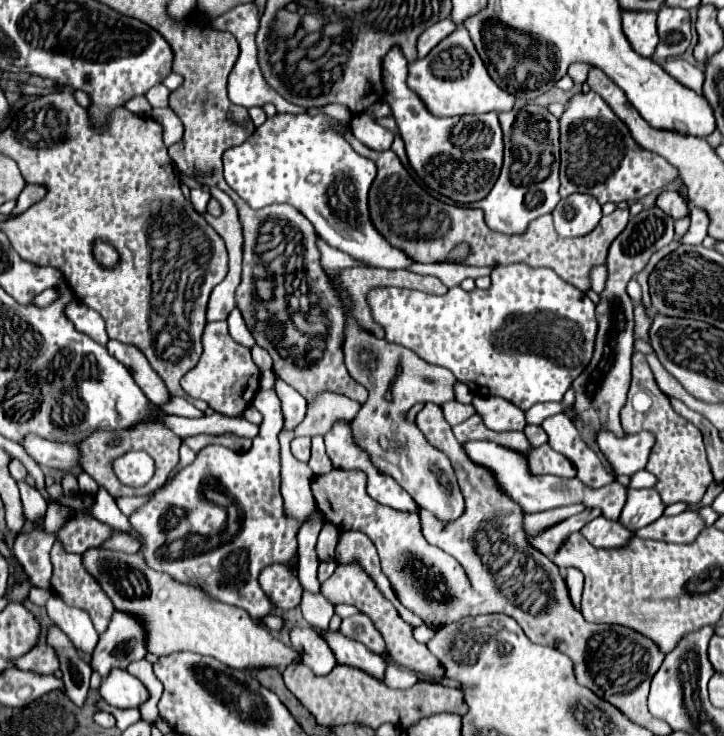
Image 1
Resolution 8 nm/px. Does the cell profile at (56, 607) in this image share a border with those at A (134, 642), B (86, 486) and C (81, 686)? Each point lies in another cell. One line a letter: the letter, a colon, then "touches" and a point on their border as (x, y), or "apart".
A: touches (95, 646)
B: apart
C: touches (67, 637)

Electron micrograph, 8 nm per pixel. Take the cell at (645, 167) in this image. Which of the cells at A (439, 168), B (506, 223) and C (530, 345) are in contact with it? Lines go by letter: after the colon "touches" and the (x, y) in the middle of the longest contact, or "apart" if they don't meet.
A: apart
B: touches (559, 158)
C: apart

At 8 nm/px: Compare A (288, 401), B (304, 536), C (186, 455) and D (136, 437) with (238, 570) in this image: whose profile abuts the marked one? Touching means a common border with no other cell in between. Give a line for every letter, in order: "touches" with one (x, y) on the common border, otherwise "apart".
A: touches (280, 406)
B: touches (296, 538)
C: touches (182, 469)
D: touches (161, 486)

